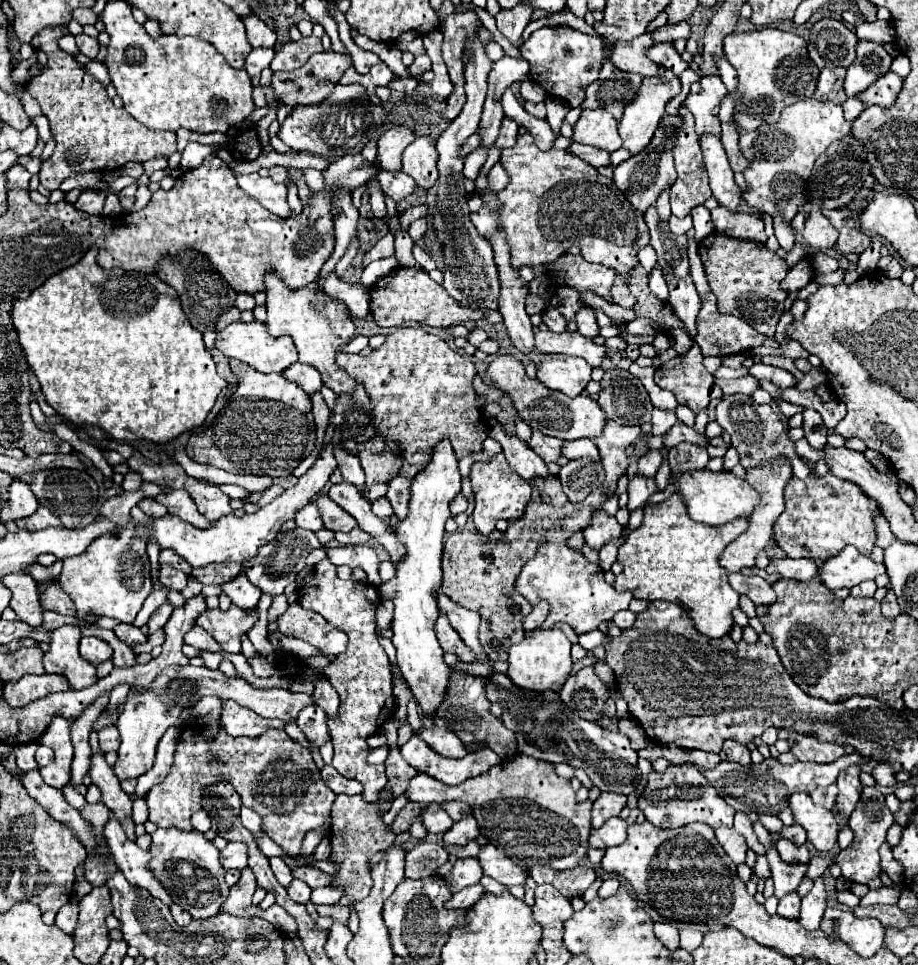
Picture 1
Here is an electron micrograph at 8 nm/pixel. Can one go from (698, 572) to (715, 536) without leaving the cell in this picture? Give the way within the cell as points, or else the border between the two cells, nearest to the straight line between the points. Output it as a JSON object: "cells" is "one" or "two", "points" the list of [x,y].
{"cells":"one","points":[[704,566]]}

